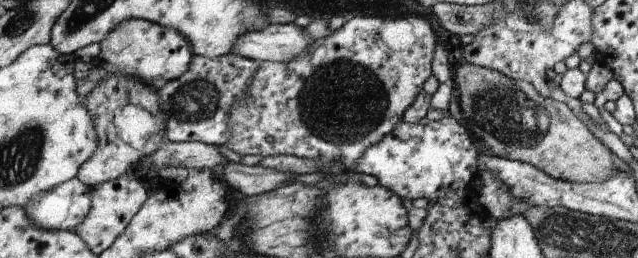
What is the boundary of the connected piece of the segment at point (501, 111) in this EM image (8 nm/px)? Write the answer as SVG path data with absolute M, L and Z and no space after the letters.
M467 62L457 68L453 81L466 128L496 157L529 163L556 179L574 183L607 182L617 174L618 168L610 156L610 148L592 136L586 124L574 116L572 108L564 100L543 98L530 82L515 80L498 70Z

